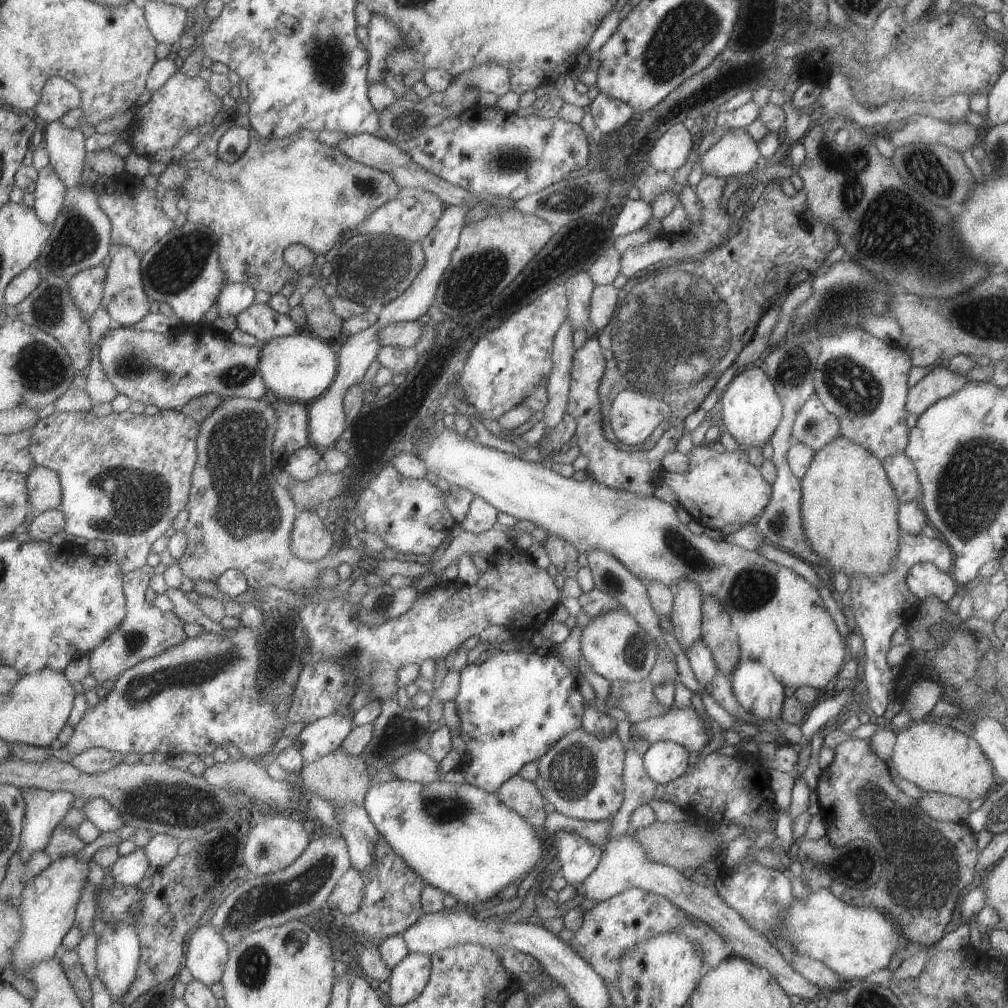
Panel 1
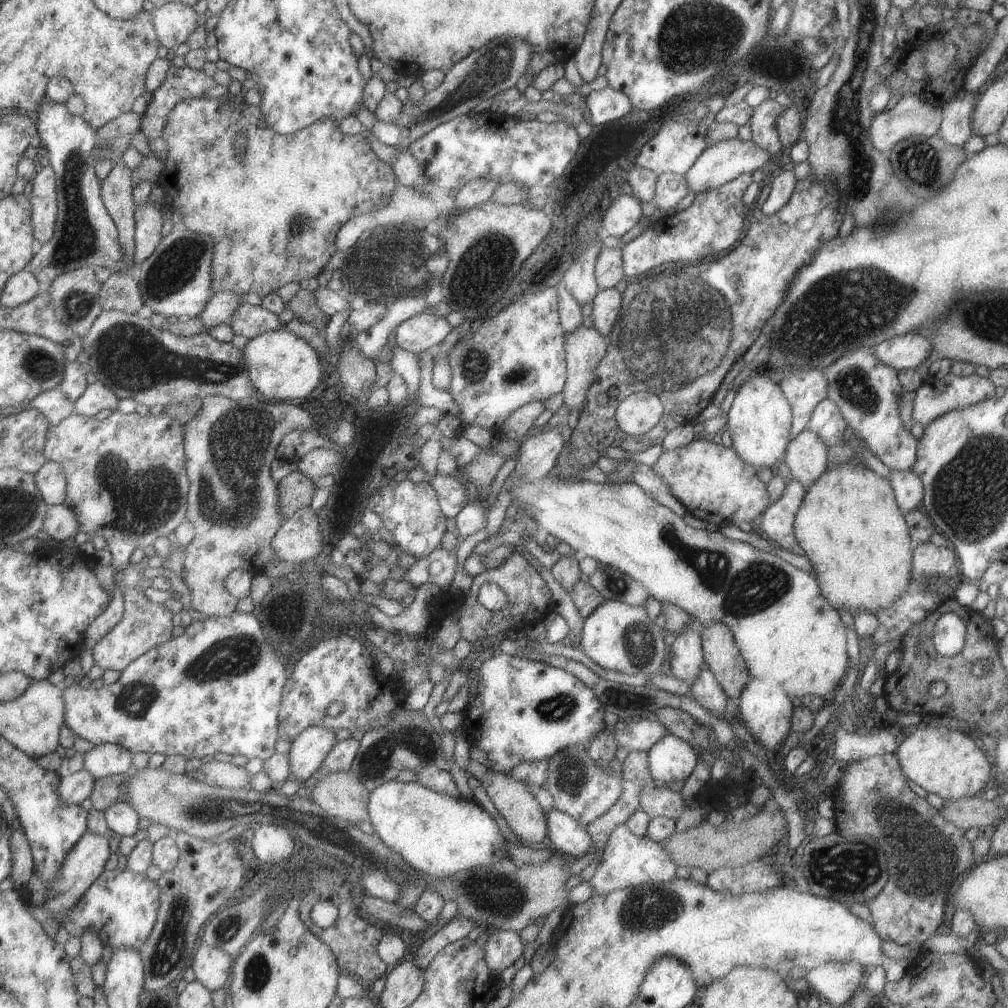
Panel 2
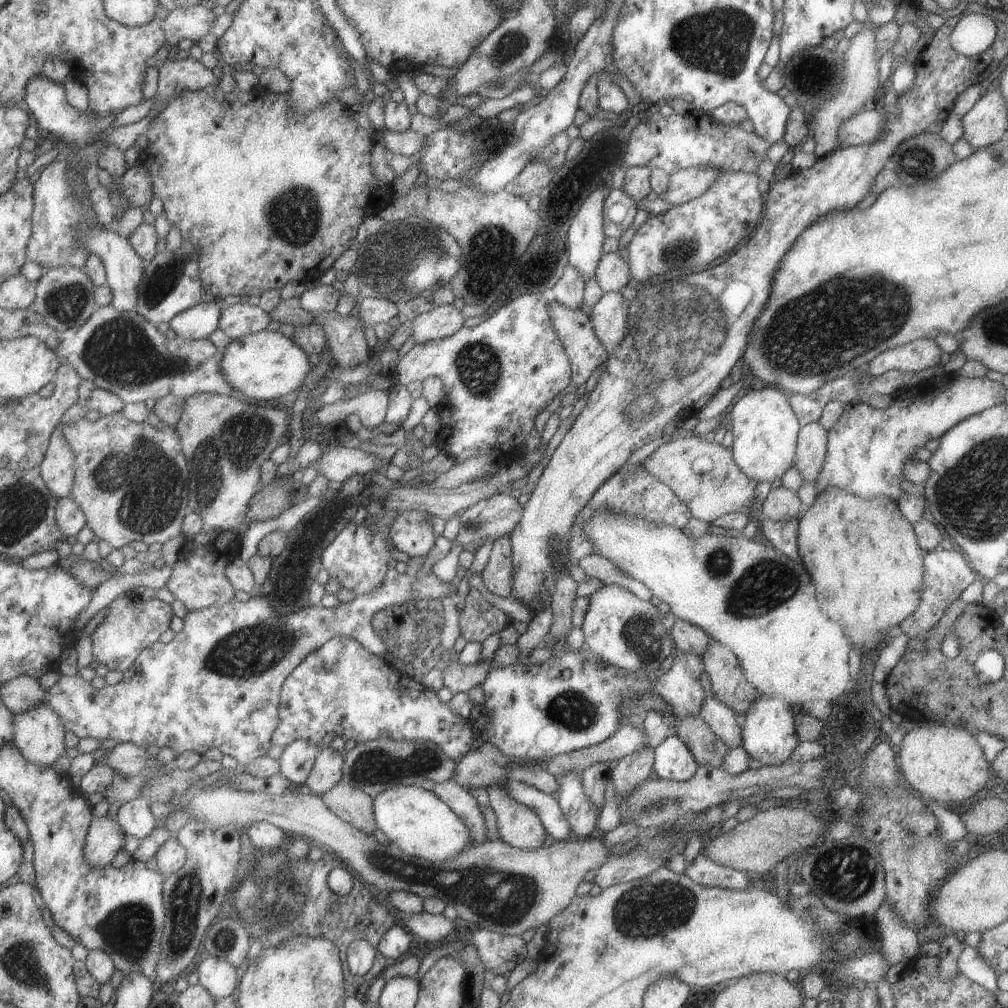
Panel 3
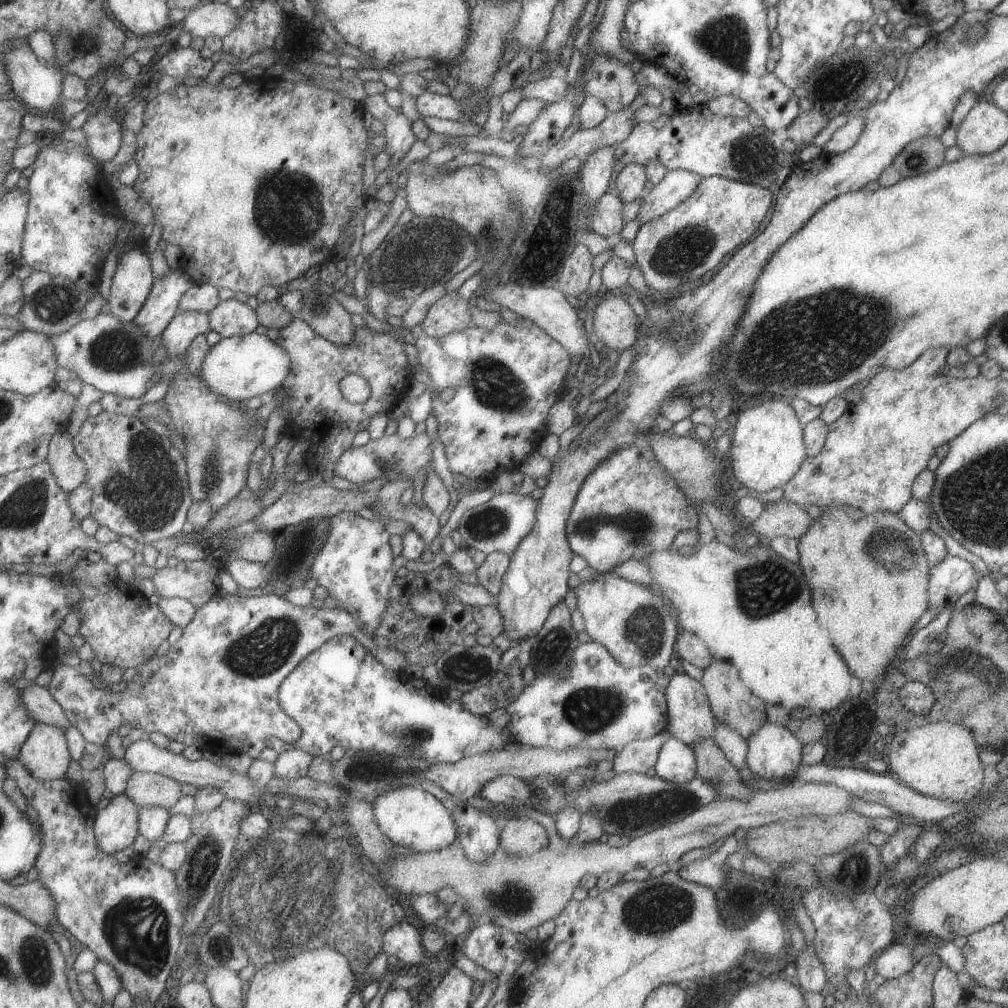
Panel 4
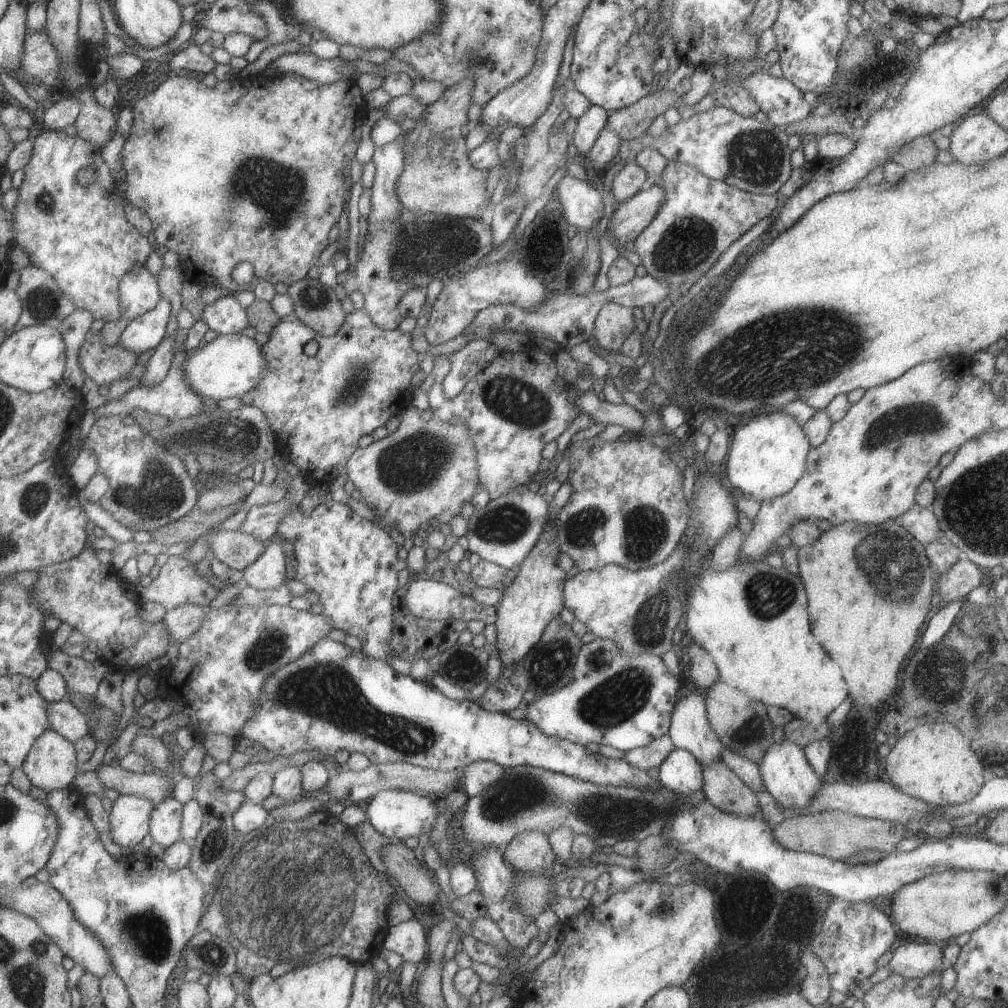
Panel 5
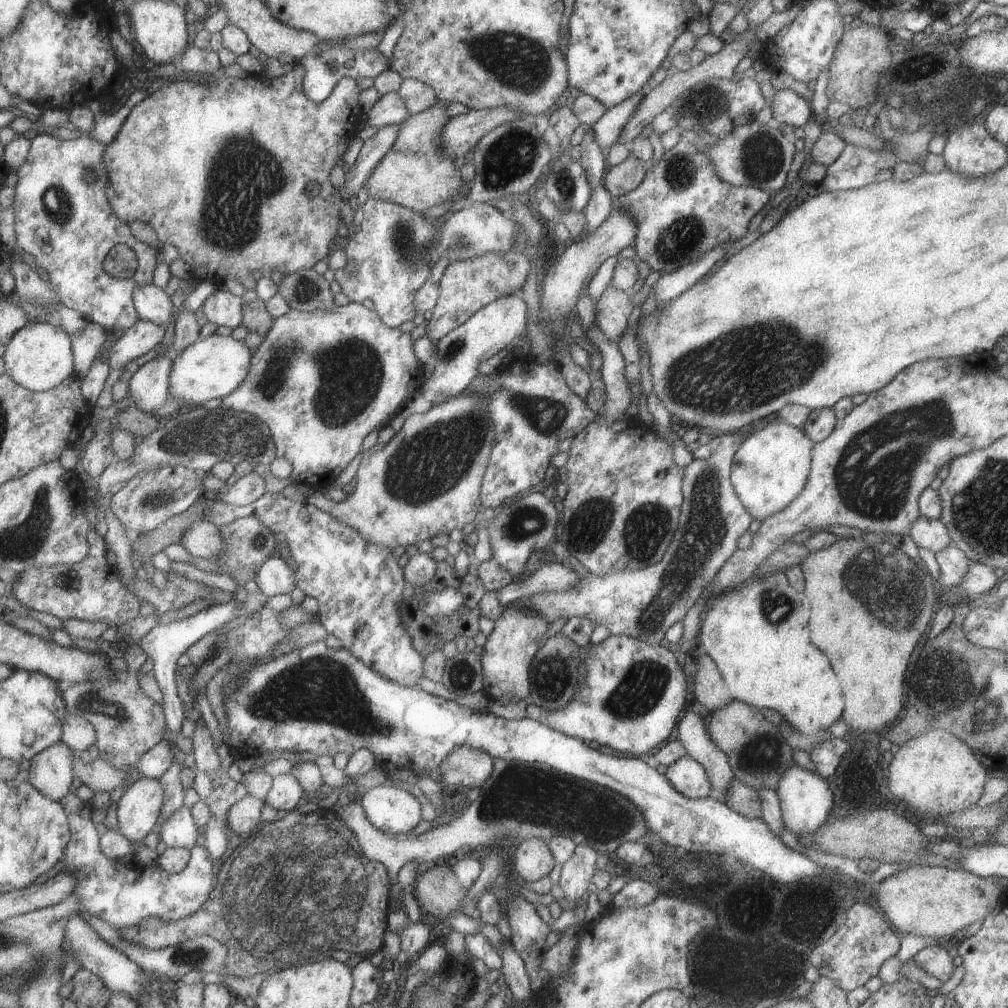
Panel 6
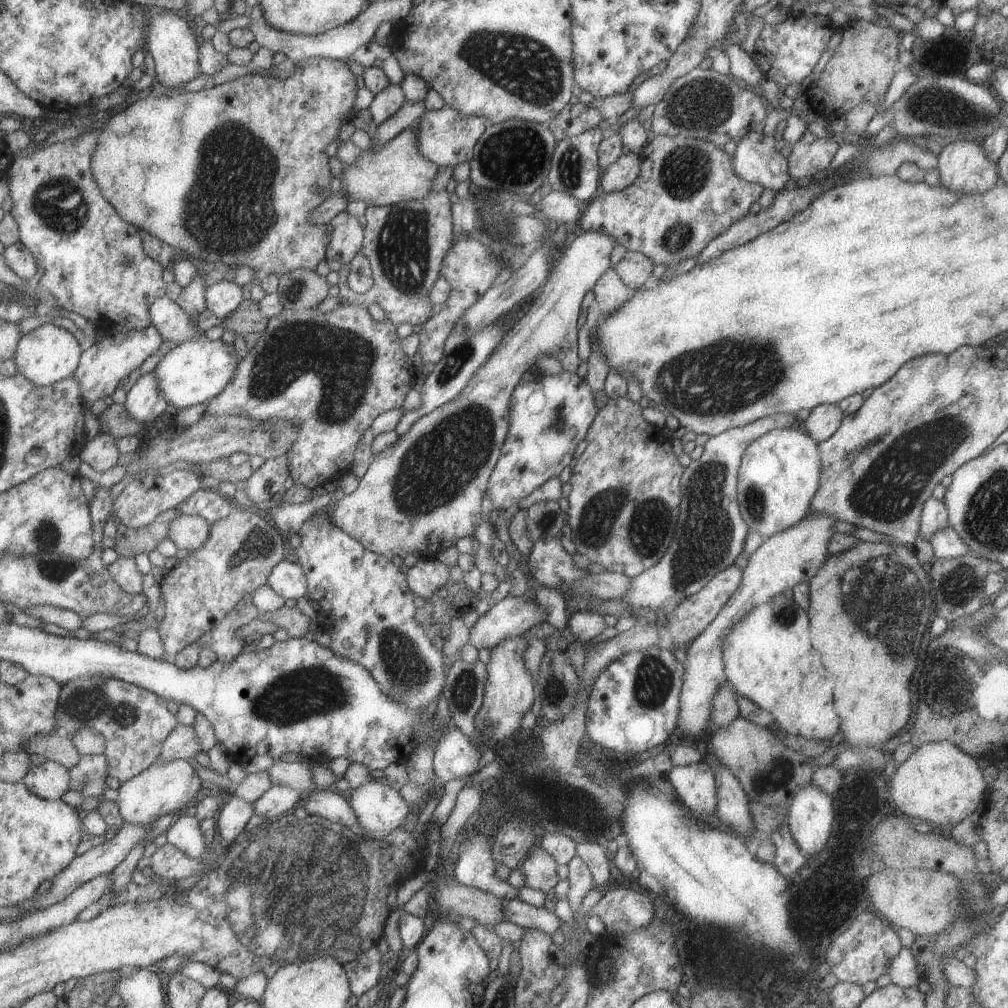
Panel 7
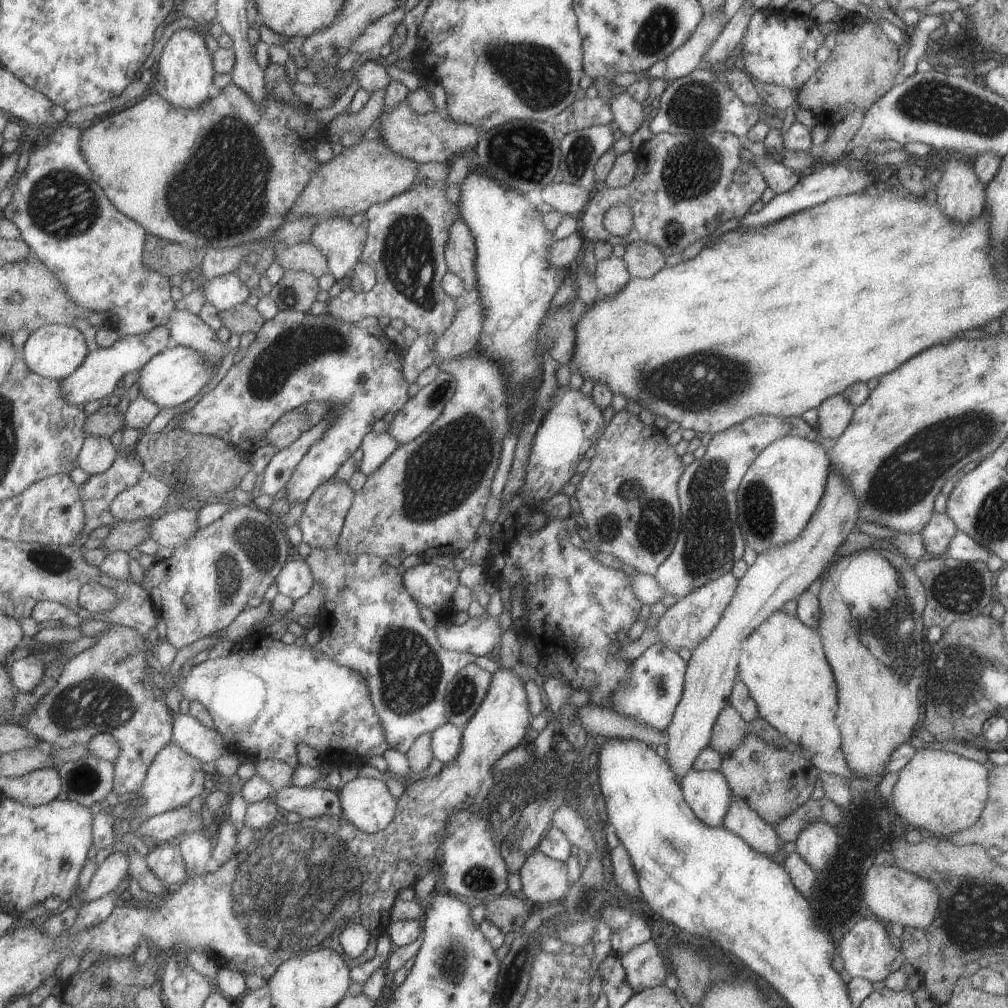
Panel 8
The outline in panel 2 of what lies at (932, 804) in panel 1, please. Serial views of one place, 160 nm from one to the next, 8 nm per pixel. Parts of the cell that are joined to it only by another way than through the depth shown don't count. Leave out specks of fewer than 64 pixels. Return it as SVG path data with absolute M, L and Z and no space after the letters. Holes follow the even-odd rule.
M975 795L949 799L938 812L946 821L962 831L968 828L983 831L987 825L993 824L999 818L999 807L997 800L988 801L980 795Z

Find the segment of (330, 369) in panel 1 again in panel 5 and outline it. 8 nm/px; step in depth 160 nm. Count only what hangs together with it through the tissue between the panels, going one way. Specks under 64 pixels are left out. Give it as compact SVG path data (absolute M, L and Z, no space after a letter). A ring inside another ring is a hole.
M235 333L217 335L210 342L197 347L187 359L185 374L195 394L213 403L219 399L243 396L243 393L255 388L263 367L263 355L260 354L260 346L257 342Z

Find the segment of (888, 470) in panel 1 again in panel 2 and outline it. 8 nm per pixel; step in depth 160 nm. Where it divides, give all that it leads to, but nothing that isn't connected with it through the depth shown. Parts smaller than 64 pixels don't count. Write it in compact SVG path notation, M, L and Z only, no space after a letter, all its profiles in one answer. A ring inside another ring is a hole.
M890 470L890 485L894 499L903 515L921 507L924 488L918 476L911 471Z

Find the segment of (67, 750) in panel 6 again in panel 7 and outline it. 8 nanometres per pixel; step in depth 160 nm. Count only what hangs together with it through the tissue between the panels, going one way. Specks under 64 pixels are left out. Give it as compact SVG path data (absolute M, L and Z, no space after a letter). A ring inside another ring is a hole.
M47 760L40 766L34 766L22 782L36 796L56 800L71 790L71 772L63 764Z

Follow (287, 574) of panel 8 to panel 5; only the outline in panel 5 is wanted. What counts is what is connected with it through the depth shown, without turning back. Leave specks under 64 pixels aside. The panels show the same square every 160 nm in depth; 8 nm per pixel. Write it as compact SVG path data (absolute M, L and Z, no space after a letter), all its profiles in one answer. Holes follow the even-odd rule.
M279 534L269 538L264 551L242 570L241 581L257 590L276 589L286 582L285 556L279 547L281 540Z

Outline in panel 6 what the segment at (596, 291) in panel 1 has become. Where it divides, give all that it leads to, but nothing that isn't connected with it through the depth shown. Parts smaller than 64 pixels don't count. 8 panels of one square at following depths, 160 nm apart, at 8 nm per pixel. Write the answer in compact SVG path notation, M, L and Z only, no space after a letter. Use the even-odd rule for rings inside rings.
M608 284L596 300L594 321L610 341L616 342L627 326L629 313L633 308L629 295L630 292L619 290Z

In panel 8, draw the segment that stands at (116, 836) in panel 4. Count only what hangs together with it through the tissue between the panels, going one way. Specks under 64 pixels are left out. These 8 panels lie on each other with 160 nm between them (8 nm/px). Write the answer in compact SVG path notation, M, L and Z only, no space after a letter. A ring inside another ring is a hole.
M171 742L161 750L155 757L154 764L151 765L150 772L147 775L143 788L137 793L138 796L145 798L145 802L133 810L137 811L134 817L158 815L179 807L187 805L193 797L198 797L203 790L204 772L201 769L201 762L192 754L179 746L177 743Z

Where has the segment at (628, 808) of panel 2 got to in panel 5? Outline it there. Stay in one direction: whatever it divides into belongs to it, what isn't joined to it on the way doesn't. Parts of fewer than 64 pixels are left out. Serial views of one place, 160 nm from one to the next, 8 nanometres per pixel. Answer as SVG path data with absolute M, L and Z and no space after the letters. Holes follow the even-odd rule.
M668 733L648 742L647 746L637 747L624 752L624 759L637 768L649 770L659 766L674 749Z

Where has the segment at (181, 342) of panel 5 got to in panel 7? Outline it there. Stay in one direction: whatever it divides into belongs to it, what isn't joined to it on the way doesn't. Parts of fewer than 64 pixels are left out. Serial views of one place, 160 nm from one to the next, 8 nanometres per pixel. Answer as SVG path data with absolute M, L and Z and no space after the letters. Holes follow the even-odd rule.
M155 372L141 376L128 392L128 400L124 403L133 419L146 425L158 423L158 420L171 410L169 402L164 398L163 392L159 389L158 379Z

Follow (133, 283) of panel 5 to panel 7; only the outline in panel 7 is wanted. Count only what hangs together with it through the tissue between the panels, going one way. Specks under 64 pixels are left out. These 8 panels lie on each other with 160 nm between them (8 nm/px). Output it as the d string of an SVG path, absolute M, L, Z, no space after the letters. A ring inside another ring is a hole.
M167 296L159 298L151 306L152 324L161 332L163 339L173 344L182 344L203 337L198 326L191 322L191 316L175 300Z

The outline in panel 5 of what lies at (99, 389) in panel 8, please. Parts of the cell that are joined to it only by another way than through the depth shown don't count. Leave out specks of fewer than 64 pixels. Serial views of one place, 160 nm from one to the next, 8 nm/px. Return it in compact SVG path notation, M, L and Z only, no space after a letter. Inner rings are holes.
M167 297L152 310L134 318L124 330L120 342L125 348L141 354L156 349L167 336L167 324L173 304Z

